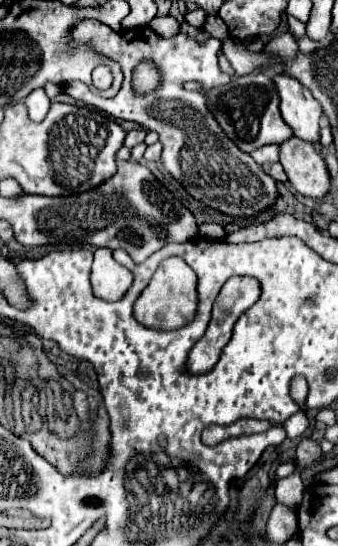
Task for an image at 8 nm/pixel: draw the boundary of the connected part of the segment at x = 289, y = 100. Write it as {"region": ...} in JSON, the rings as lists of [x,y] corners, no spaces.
{"region":[[[282,73],[274,77],[274,83],[278,87],[280,95],[280,111],[286,121],[286,125],[294,131],[294,137],[318,143],[320,141],[320,115],[322,107],[314,99],[314,95],[302,87],[300,81],[292,79],[290,75]]]}

